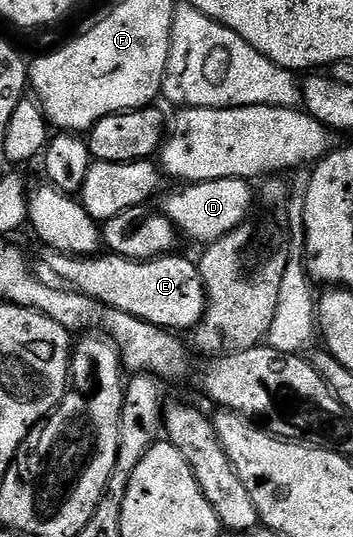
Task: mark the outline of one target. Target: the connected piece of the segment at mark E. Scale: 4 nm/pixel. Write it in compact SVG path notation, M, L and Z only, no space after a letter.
M98 253L93 257L81 255L47 254L46 267L55 275L59 284L69 290L81 291L83 295L92 297L105 307L120 309L120 313L132 313L140 321L148 321L157 327L164 327L171 333L189 332L197 327L206 310L206 291L202 287L202 278L198 272L198 264L192 258L185 259L179 253L160 255L157 259L125 259L113 253Z

